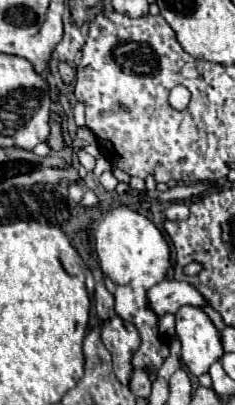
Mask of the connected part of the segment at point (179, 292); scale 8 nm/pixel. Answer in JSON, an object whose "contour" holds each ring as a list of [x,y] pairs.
{"contour":[[[161,281],[155,287],[151,287],[147,295],[151,299],[151,309],[157,315],[177,313],[177,309],[183,305],[207,307],[205,297],[185,281]]]}

